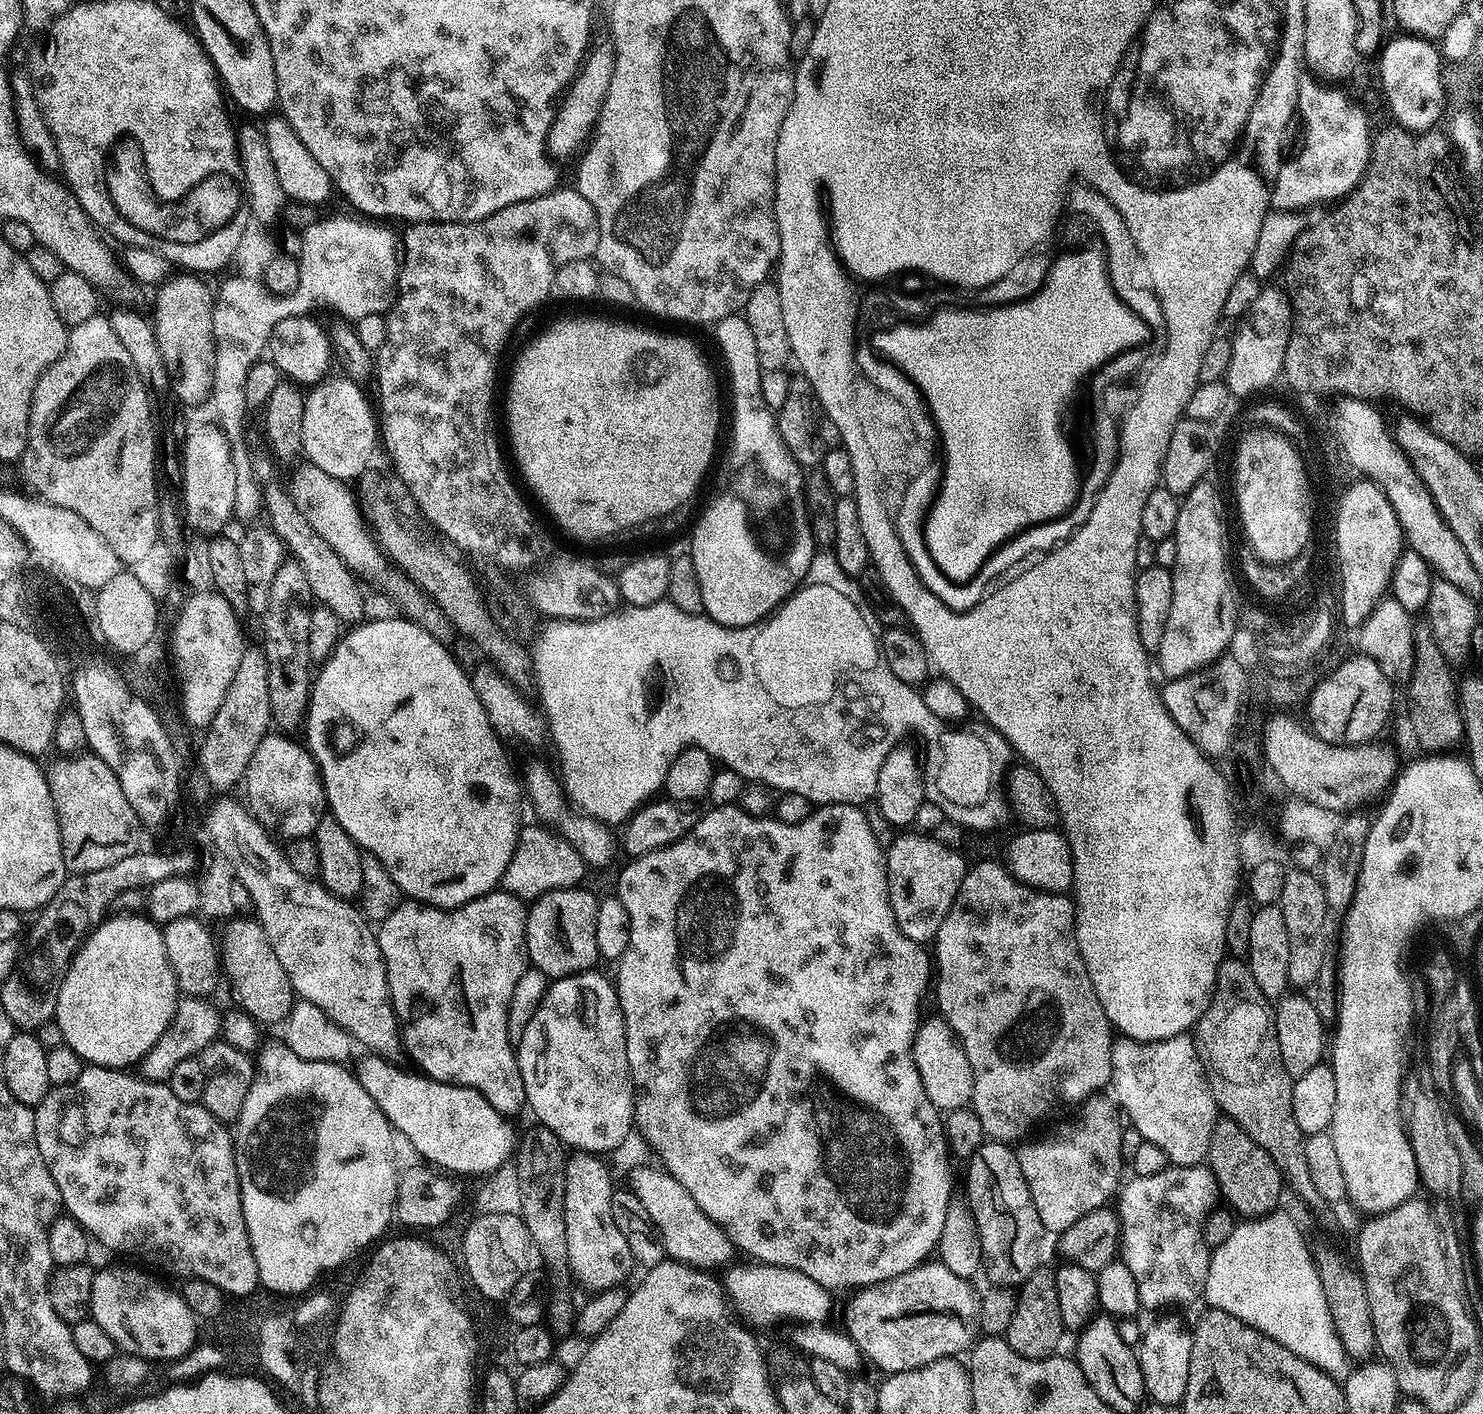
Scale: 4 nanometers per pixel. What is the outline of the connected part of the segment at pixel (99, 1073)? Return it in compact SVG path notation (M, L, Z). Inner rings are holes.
M88 1066L82 1074L78 1074L78 1082L61 1088L49 1088L46 1098L35 1105L34 1134L38 1142L38 1150L42 1154L42 1162L46 1162L46 1170L50 1170L50 1178L54 1178L54 1186L58 1186L58 1194L63 1211L76 1219L88 1231L89 1237L96 1240L104 1248L112 1252L121 1252L124 1256L137 1256L139 1263L153 1264L164 1272L179 1278L191 1278L210 1282L224 1292L225 1297L248 1298L255 1288L261 1287L258 1274L258 1262L254 1262L254 1254L250 1246L250 1234L246 1230L246 1218L242 1210L242 1194L240 1179L236 1165L236 1145L231 1131L226 1129L225 1121L214 1118L204 1109L203 1103L191 1104L181 1102L170 1090L167 1083L145 1080L139 1075L119 1068L102 1068Z

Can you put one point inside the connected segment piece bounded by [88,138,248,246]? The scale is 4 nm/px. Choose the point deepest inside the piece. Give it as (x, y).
(197, 214)

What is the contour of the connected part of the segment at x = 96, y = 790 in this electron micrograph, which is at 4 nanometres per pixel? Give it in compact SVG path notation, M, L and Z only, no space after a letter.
M91 754L57 760L47 777L58 814L62 858L69 873L102 870L134 854L141 847L142 825L134 806L126 802L126 794L122 794L122 786L114 770L110 770L102 758Z

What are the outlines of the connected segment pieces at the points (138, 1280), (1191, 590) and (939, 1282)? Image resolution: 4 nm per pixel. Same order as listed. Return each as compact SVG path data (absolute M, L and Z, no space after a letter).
M139 1267L136 1268L104 1268L96 1272L94 1278L94 1290L92 1291L92 1310L90 1313L91 1319L98 1322L98 1326L102 1326L102 1330L106 1330L106 1334L110 1334L110 1338L114 1338L117 1349L121 1353L131 1353L133 1356L140 1356L141 1359L147 1362L154 1362L154 1360L166 1360L166 1362L173 1362L192 1351L198 1344L196 1338L196 1324L198 1325L198 1317L190 1310L190 1306L186 1306L186 1302L181 1298L179 1291L175 1287L167 1288L164 1284L159 1284L152 1276L147 1276Z
M1200 484L1200 488L1192 491L1192 496L1188 496L1185 500L1181 500L1184 506L1184 512L1178 512L1178 522L1176 523L1175 541L1178 546L1178 558L1176 565L1170 569L1172 573L1172 601L1170 602L1170 614L1166 618L1166 630L1162 634L1162 642L1160 647L1155 649L1154 660L1160 663L1160 668L1165 672L1165 677L1175 678L1185 676L1191 672L1197 672L1199 668L1205 668L1206 665L1212 664L1215 660L1219 660L1221 656L1229 651L1233 639L1228 637L1228 631L1232 629L1232 603L1230 602L1230 593L1228 588L1224 588L1224 560L1222 559L1222 545L1220 544L1220 524L1216 524L1216 500L1212 497L1212 488L1208 488L1208 484Z
M925 1262L920 1264L914 1270L906 1270L906 1274L898 1274L894 1278L884 1280L880 1284L869 1284L866 1288L853 1291L848 1300L848 1305L844 1308L843 1331L847 1332L849 1338L858 1346L861 1357L868 1360L876 1368L881 1368L881 1373L891 1374L894 1372L905 1372L926 1366L930 1362L938 1362L949 1358L959 1357L960 1351L971 1349L972 1345L978 1339L978 1325L980 1323L980 1301L978 1299L977 1289L972 1289L973 1285L969 1281L958 1278L958 1274L953 1274L951 1270L946 1270L946 1266L939 1262Z

